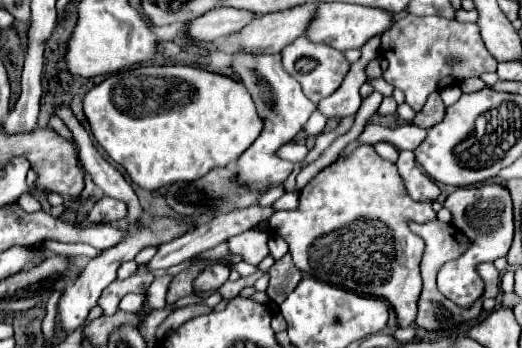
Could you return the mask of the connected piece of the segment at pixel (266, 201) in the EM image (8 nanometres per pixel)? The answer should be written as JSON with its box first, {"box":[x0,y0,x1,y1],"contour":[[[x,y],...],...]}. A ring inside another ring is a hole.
{"box":[259,185,285,206],"contour":[[[283,185],[272,186],[260,196],[259,204],[261,204],[261,206],[270,206],[283,194],[285,194]]]}

